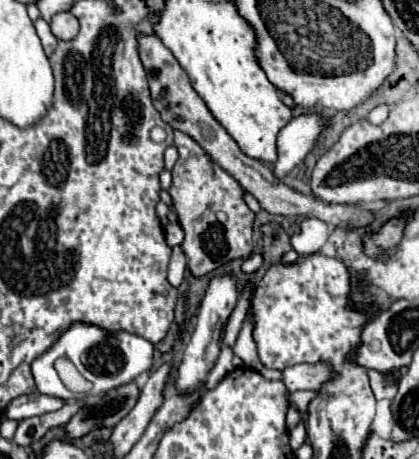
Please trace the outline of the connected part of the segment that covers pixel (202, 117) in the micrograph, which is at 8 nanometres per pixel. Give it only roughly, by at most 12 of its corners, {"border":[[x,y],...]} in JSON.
{"border":[[154,35],[140,37],[154,107],[262,209],[370,225],[372,211],[286,187],[244,155]]}

